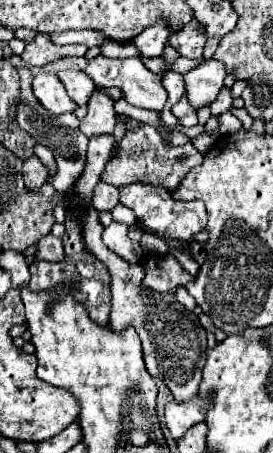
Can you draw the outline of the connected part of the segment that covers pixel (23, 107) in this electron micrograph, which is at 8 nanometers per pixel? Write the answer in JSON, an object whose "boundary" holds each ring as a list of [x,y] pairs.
{"boundary":[[[18,69],[18,71],[22,73],[22,101],[18,105],[18,117],[16,119],[28,135],[32,135],[44,147],[52,149],[52,153],[56,157],[56,165],[58,165],[58,173],[54,175],[52,187],[66,199],[66,193],[70,193],[70,185],[74,185],[74,181],[78,179],[78,173],[82,173],[82,165],[86,161],[88,137],[80,133],[76,115],[52,115],[52,113],[48,113],[32,93],[30,71],[28,69]]]}

